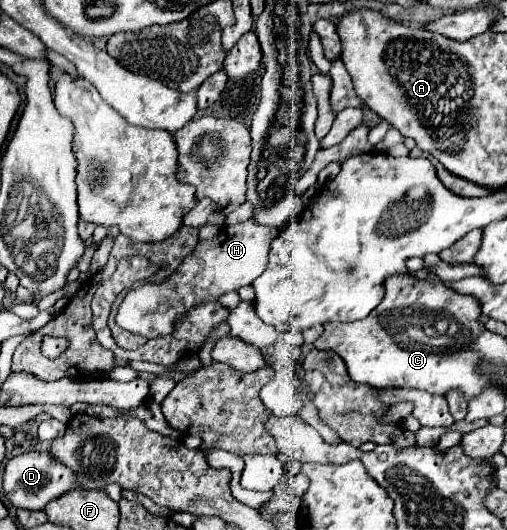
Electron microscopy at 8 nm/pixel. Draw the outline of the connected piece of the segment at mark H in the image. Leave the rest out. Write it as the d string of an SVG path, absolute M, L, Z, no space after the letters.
M254 219L236 223L234 227L222 227L216 239L200 241L192 255L184 259L180 269L170 279L164 283L144 283L130 289L118 305L116 325L144 335L146 339L170 335L184 311L198 303L218 301L220 295L250 285L266 267L268 249L274 235L278 235L278 229L254 223Z

